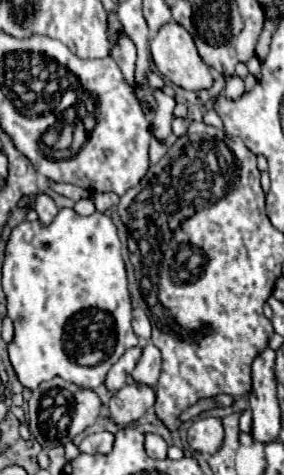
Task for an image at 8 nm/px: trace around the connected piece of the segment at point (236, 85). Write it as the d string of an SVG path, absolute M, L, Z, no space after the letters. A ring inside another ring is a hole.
M234 75L234 77L226 83L226 87L224 87L224 97L228 97L228 99L238 99L238 97L242 97L242 95L244 95L244 81Z

